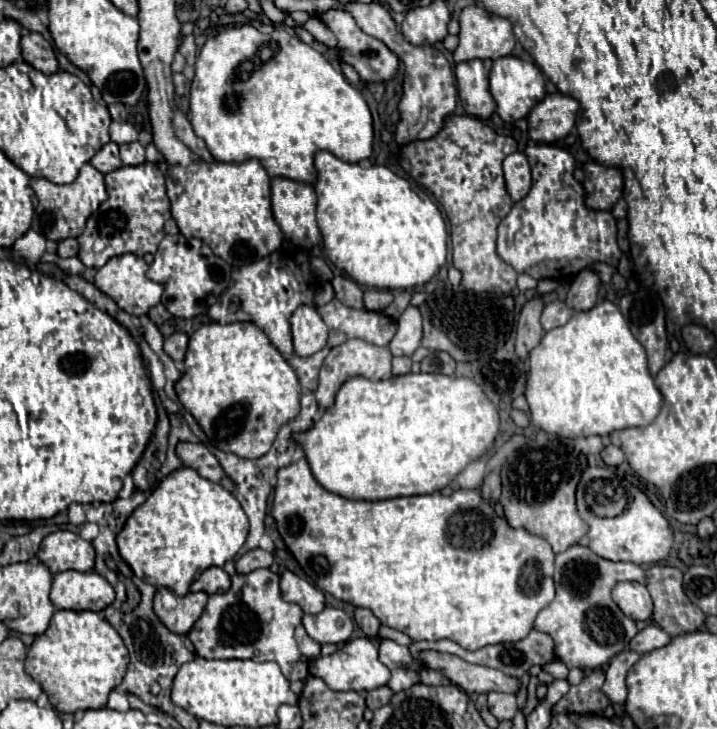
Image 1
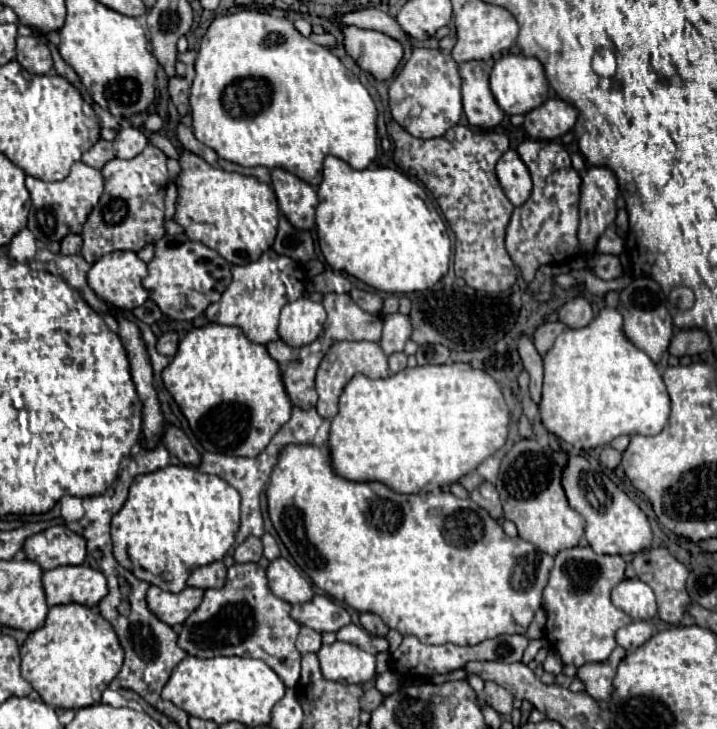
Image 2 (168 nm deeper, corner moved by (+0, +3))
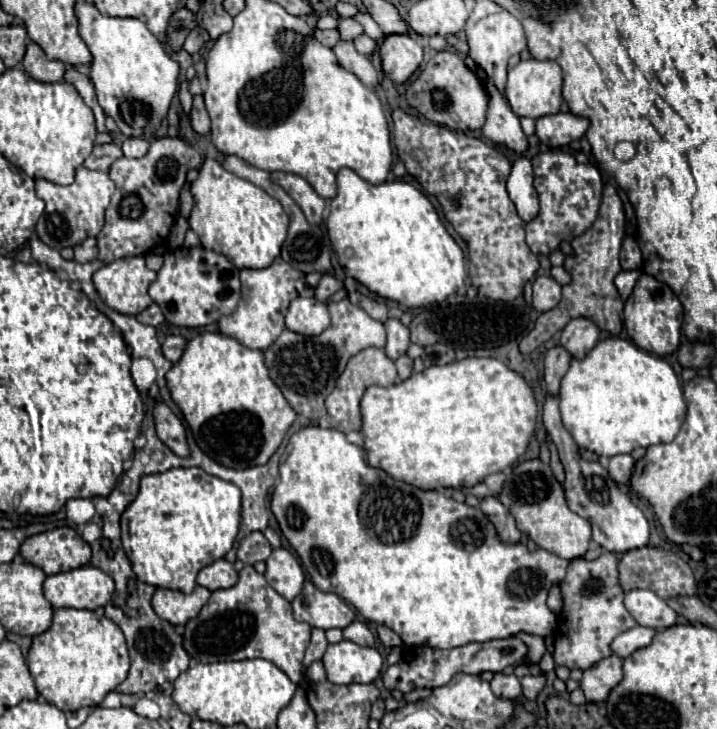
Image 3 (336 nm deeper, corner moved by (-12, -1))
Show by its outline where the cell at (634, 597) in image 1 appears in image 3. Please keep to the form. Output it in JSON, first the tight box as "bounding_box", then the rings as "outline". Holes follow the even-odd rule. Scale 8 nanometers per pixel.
{"bounding_box":[624,589,676,629],"outline":[[[632,589],[624,597],[624,605],[638,625],[660,629],[676,623],[676,611],[650,589]]]}

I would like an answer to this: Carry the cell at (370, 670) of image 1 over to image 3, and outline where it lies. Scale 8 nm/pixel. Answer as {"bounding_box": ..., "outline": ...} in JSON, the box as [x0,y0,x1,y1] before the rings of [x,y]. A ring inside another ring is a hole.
{"bounding_box":[322,641,382,685],"outline":[[[352,641],[328,645],[322,663],[328,679],[336,685],[372,683],[382,671],[382,657],[372,647],[360,647]]]}

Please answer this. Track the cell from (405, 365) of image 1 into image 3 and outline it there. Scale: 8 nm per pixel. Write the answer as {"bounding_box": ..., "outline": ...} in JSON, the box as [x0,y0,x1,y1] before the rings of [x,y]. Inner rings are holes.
{"bounding_box":[396,355,412,379],"outline":[[[408,355],[400,357],[400,359],[396,361],[396,367],[398,367],[398,375],[400,375],[400,379],[408,379],[408,377],[412,375],[412,359],[410,359]]]}

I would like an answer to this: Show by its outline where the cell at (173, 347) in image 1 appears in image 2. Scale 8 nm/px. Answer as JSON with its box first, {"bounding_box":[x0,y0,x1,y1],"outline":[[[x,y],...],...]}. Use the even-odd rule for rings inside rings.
{"bounding_box":[156,331,180,357],"outline":[[[168,331],[168,333],[164,333],[164,335],[158,337],[156,349],[158,349],[158,353],[162,353],[166,357],[174,357],[176,355],[176,349],[178,349],[178,341],[180,341],[178,339],[178,333]]]}

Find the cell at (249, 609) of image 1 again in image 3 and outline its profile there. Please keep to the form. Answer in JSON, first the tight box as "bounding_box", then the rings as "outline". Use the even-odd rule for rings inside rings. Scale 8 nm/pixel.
{"bounding_box":[184,565,310,685],"outline":[[[246,565],[240,571],[240,579],[230,589],[218,589],[212,593],[210,601],[204,605],[200,615],[186,623],[184,633],[184,649],[190,657],[194,657],[200,663],[216,663],[216,661],[240,661],[240,659],[266,659],[274,663],[278,669],[282,669],[292,683],[302,685],[306,677],[304,669],[304,651],[310,641],[310,625],[300,623],[292,617],[292,605],[282,595],[278,595],[266,581],[262,573],[258,573],[252,565]]]}

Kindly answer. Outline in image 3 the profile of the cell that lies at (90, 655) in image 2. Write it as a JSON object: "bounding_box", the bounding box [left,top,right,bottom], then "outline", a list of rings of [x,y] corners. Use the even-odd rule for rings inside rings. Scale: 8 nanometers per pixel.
{"bounding_box":[26,609,130,711],"outline":[[[56,609],[52,627],[34,637],[26,661],[38,693],[60,711],[100,705],[104,697],[126,679],[130,669],[120,627],[112,619],[86,609]]]}

